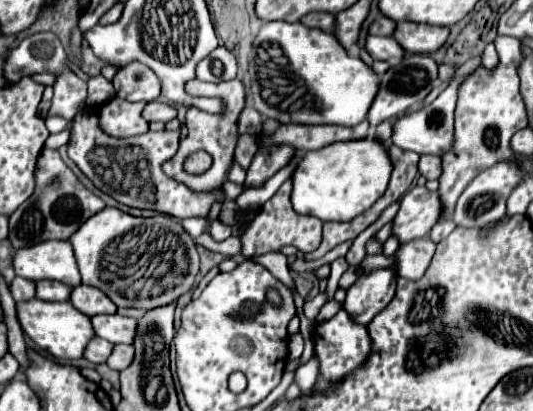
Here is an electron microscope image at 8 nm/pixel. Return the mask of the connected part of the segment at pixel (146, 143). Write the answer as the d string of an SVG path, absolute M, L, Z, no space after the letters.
M84 107L76 113L72 121L72 135L68 141L68 157L78 165L78 169L106 195L116 199L118 203L160 211L172 217L200 217L208 215L214 203L224 203L226 195L222 193L196 193L188 185L168 179L160 163L176 155L180 133L178 131L148 131L142 135L116 139L102 131L100 119L94 109Z

